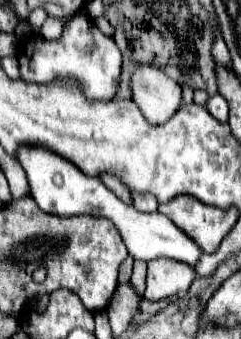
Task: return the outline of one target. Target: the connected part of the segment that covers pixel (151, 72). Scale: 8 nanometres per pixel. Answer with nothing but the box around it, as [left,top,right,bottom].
[133,65,181,123]

